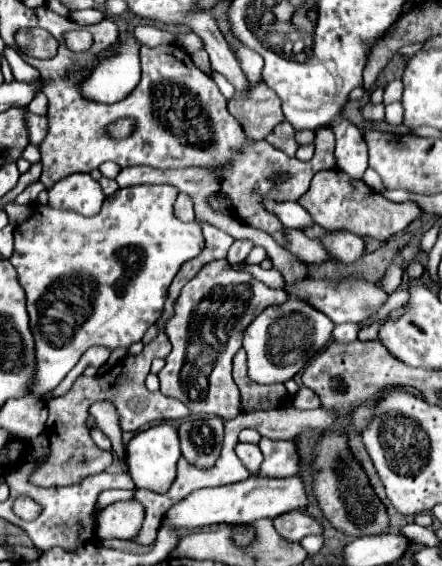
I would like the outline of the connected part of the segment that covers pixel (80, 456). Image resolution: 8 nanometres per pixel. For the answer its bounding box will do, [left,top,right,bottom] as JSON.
[29,332,191,488]

